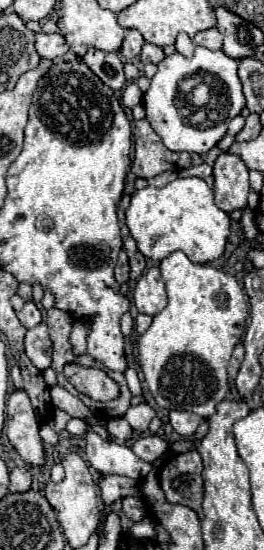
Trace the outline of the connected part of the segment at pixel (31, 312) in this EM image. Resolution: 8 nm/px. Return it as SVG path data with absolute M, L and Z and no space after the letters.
M26 302L22 312L20 312L20 322L26 326L26 328L34 328L36 324L42 322L42 314L38 310L38 306L34 302Z

